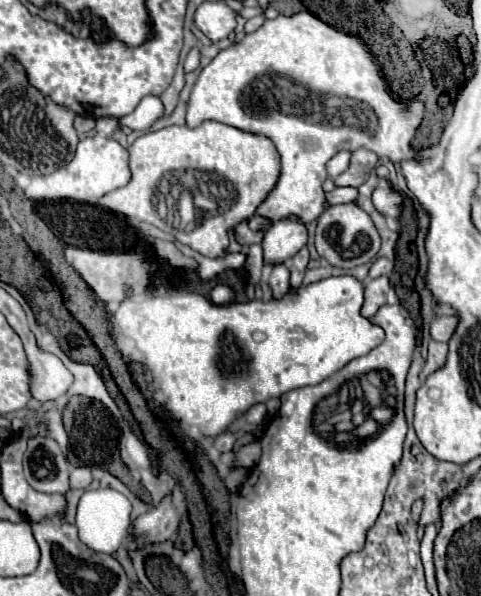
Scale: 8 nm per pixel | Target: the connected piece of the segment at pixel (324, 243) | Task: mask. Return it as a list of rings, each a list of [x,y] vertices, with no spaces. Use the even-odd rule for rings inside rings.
[[[339,204],[327,208],[325,214],[321,214],[321,218],[317,220],[315,246],[319,256],[327,260],[331,266],[355,268],[359,264],[367,264],[375,260],[381,248],[381,238],[367,212],[363,212],[357,204]],[[351,242],[353,242],[353,256],[351,256]]]

